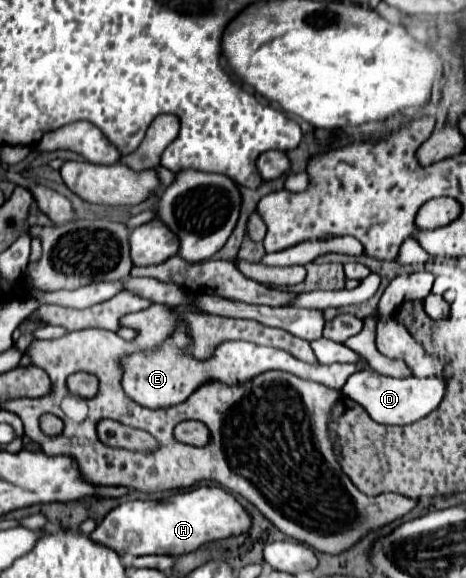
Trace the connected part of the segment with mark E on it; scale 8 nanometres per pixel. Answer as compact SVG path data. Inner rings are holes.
M181 324L179 330L169 340L165 340L165 344L161 344L155 352L133 354L133 356L125 358L123 360L123 370L125 370L123 388L125 388L125 392L135 402L139 402L147 408L165 408L165 406L179 404L179 402L187 400L191 396L191 392L199 388L199 384L209 382L209 380L221 380L225 384L241 384L247 378L255 378L267 370L285 370L285 372L291 372L295 376L315 380L331 390L341 390L343 384L347 382L347 378L355 370L365 368L365 364L331 364L331 366L315 364L315 366L311 366L311 364L305 364L305 362L293 358L285 350L261 348L253 342L223 342L223 346L217 346L211 360L201 362L201 360L195 360L183 352L187 346L189 346L189 336L185 330L185 324Z

